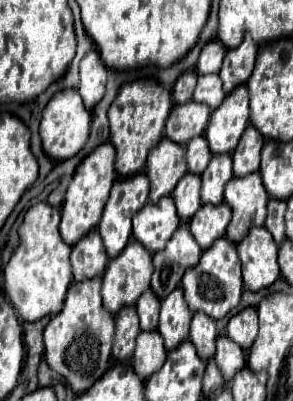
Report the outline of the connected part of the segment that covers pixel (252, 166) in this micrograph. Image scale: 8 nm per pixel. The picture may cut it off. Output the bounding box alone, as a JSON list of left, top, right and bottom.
[232,125,264,177]

